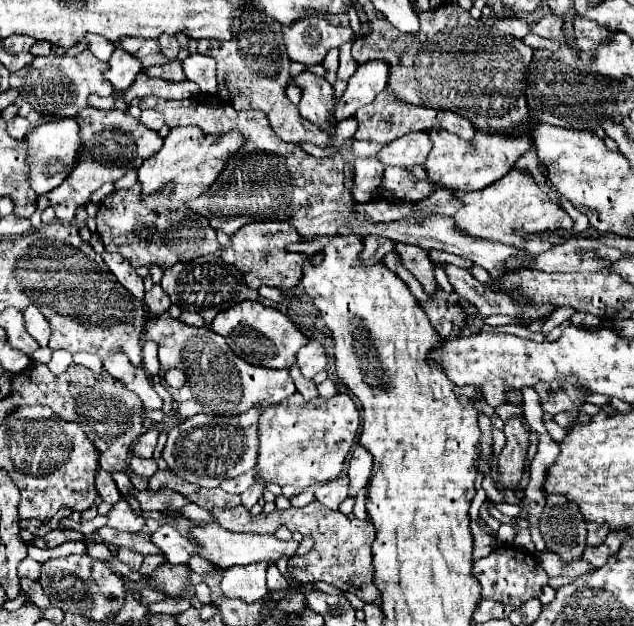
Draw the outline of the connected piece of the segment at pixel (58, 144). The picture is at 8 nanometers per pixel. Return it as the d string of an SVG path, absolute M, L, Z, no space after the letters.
M56 119L50 123L42 123L28 133L26 143L28 143L28 167L32 189L38 195L44 195L56 189L76 167L76 157L80 153L80 127L76 119Z

